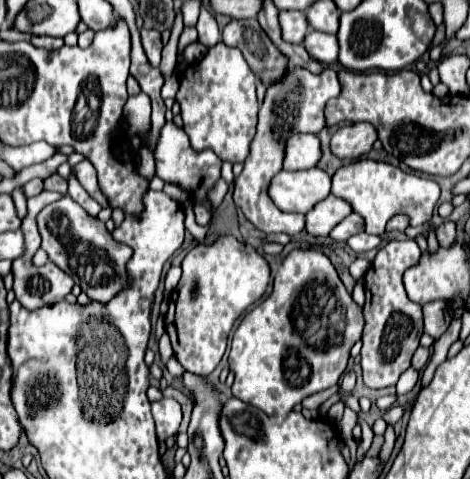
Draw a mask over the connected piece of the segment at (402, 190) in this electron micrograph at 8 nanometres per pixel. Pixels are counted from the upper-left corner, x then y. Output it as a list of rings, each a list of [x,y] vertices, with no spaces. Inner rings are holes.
[[[357,159],[341,167],[331,179],[331,195],[347,201],[355,213],[365,219],[365,231],[371,235],[383,235],[391,217],[403,213],[409,217],[409,225],[417,227],[431,219],[435,203],[439,199],[439,185],[433,179],[425,179],[413,173],[405,173],[383,161]]]

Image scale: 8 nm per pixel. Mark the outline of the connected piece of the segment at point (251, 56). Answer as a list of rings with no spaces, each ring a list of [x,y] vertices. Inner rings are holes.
[[[257,19],[231,21],[223,29],[223,43],[227,47],[237,47],[243,53],[251,71],[263,85],[277,83],[289,71],[287,57],[273,45]]]

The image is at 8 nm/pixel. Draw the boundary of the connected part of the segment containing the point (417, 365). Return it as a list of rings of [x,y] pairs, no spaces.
[[[419,347],[417,351],[415,351],[415,355],[413,355],[413,369],[417,369],[417,371],[423,371],[425,369],[425,365],[427,365],[427,361],[429,361],[429,349],[427,347]]]

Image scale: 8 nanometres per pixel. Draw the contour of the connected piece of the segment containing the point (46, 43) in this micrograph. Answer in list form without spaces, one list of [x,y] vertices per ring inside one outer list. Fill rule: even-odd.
[[[33,37],[31,43],[35,47],[43,47],[43,49],[59,49],[59,47],[63,47],[61,37]]]

